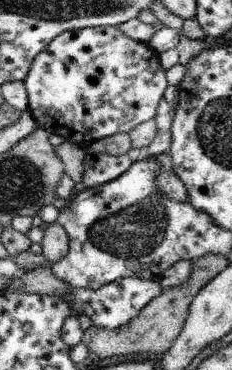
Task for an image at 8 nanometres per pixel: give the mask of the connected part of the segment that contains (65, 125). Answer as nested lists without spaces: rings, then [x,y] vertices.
[[[93,27],[82,28],[81,30],[62,31],[46,45],[44,51],[39,51],[38,55],[32,59],[30,63],[30,69],[26,73],[26,77],[22,79],[22,85],[24,85],[24,91],[26,91],[26,97],[28,102],[27,110],[34,118],[38,128],[45,129],[49,134],[54,133],[59,135],[64,140],[73,142],[74,144],[87,147],[92,142],[110,137],[114,134],[125,133],[127,134],[133,127],[136,127],[139,123],[145,122],[148,119],[154,118],[156,115],[156,106],[158,101],[162,99],[162,93],[169,83],[166,81],[165,71],[162,69],[160,62],[157,60],[155,51],[144,43],[136,43],[132,41],[130,37],[126,37],[118,27]]]

